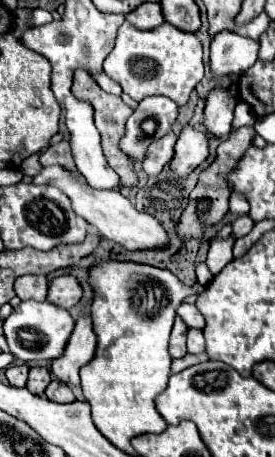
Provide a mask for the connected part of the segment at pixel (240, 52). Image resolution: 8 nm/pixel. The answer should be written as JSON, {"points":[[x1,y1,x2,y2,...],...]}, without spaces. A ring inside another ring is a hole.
{"points":[[221,31,211,41,211,71,215,77,225,77,229,73,241,75,257,61,257,51,259,41]]}

